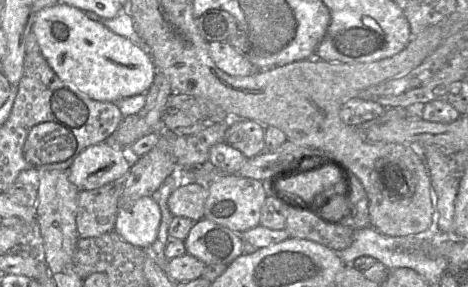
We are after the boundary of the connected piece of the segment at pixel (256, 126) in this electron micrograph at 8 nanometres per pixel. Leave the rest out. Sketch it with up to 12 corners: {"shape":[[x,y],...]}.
{"shape":[[230,119],[223,142],[252,158],[264,151],[265,126]]}

